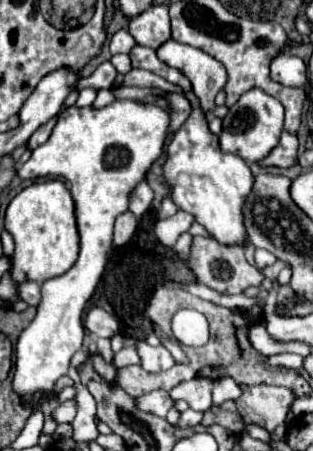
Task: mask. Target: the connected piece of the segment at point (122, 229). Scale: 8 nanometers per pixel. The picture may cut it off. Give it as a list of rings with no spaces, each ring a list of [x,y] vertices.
[[[130,211],[118,215],[114,223],[114,247],[122,247],[122,243],[128,243],[130,235],[134,235],[136,231],[136,225],[138,219]]]

